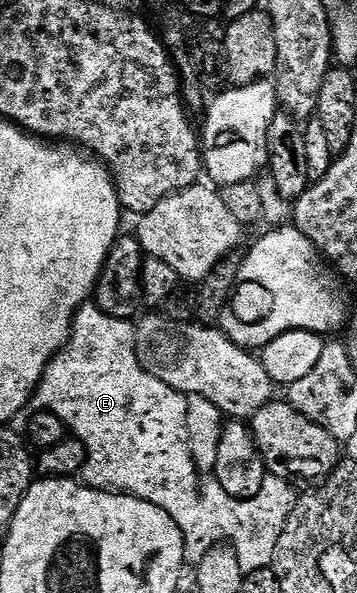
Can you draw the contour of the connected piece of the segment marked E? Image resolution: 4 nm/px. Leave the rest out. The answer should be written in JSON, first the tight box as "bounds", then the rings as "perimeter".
{"bounds":[30,303,297,574],"perimeter":[[[87,303],[78,308],[70,340],[48,363],[38,390],[30,399],[31,412],[56,415],[67,430],[84,443],[86,462],[80,474],[81,484],[87,489],[100,489],[138,497],[160,508],[176,523],[182,533],[182,543],[187,554],[200,559],[218,544],[229,543],[237,556],[243,574],[269,568],[275,557],[276,543],[283,533],[291,511],[297,501],[297,492],[285,478],[269,476],[260,494],[248,500],[221,499],[213,501],[202,494],[198,486],[200,470],[194,466],[190,445],[186,442],[186,398],[168,383],[160,383],[156,375],[144,371],[134,350],[133,320],[112,319],[100,311],[97,303]]]}

